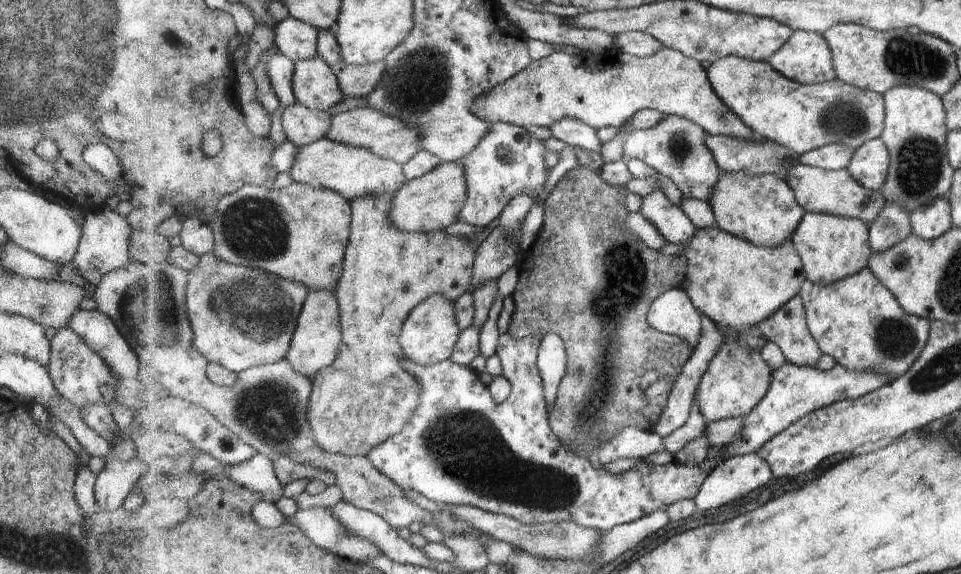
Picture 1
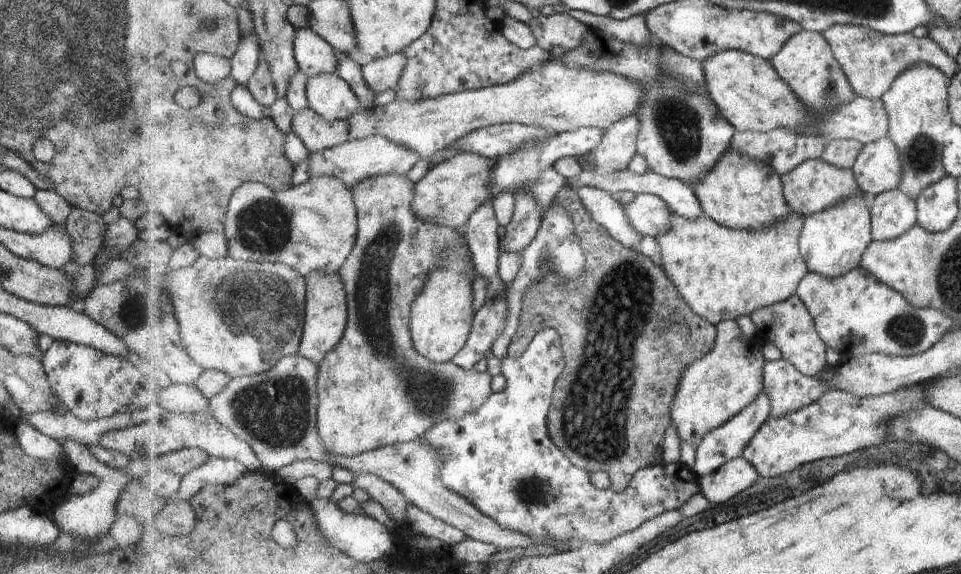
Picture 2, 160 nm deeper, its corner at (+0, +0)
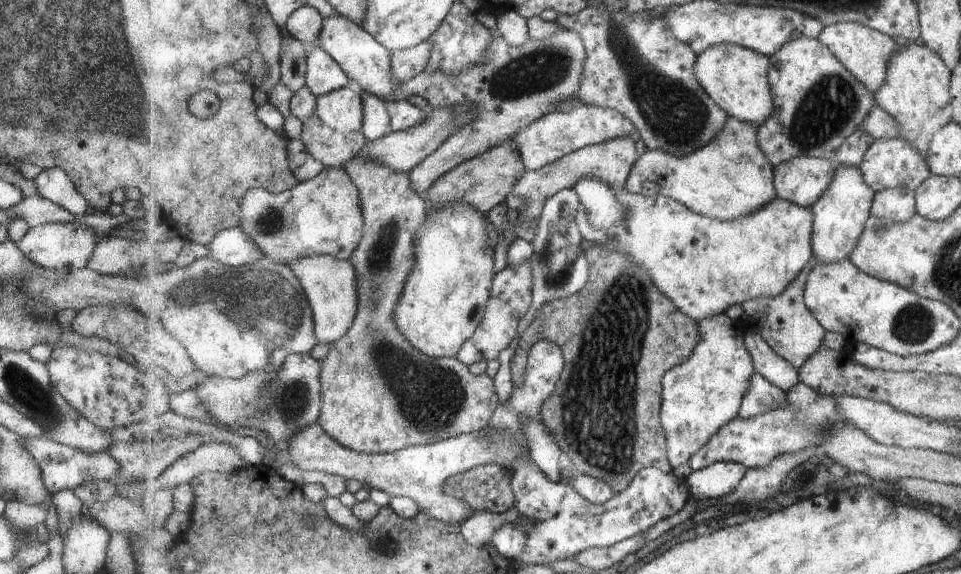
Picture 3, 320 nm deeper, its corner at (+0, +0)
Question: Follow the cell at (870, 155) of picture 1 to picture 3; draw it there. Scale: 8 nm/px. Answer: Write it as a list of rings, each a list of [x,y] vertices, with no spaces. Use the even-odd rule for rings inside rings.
[[[899,138],[877,139],[867,150],[860,170],[865,182],[875,193],[897,187],[907,187],[916,191],[929,176],[932,176],[925,157],[921,156],[907,140]]]

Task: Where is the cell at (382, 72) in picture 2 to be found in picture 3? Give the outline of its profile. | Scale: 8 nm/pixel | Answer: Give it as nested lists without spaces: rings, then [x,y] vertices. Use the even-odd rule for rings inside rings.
[[[426,41],[415,48],[392,52],[393,82],[402,85],[421,75],[429,67],[433,44]]]

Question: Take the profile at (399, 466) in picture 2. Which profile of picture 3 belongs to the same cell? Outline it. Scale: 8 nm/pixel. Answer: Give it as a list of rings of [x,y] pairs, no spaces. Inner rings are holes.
[[[318,423],[297,432],[297,436],[293,436],[293,440],[289,442],[289,448],[285,450],[287,459],[301,470],[340,475],[342,478],[351,478],[369,487],[379,488],[392,497],[405,496],[413,500],[420,511],[428,512],[429,516],[445,524],[465,524],[469,518],[475,516],[475,510],[465,500],[445,494],[446,479],[467,471],[470,466],[493,463],[507,469],[519,454],[523,452],[515,438],[505,436],[505,432],[489,430],[487,434],[487,429],[433,444],[403,448],[397,452],[365,454],[341,446]]]

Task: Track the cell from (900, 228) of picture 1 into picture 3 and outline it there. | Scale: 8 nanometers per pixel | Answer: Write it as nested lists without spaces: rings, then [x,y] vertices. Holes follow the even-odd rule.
[[[907,187],[889,188],[876,193],[872,215],[887,222],[909,222],[918,215],[916,192]]]

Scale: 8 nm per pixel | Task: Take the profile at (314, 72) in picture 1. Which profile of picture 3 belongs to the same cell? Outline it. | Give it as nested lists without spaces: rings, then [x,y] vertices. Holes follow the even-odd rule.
[[[355,86],[339,88],[317,97],[317,113],[325,125],[337,131],[362,131],[363,100]]]

